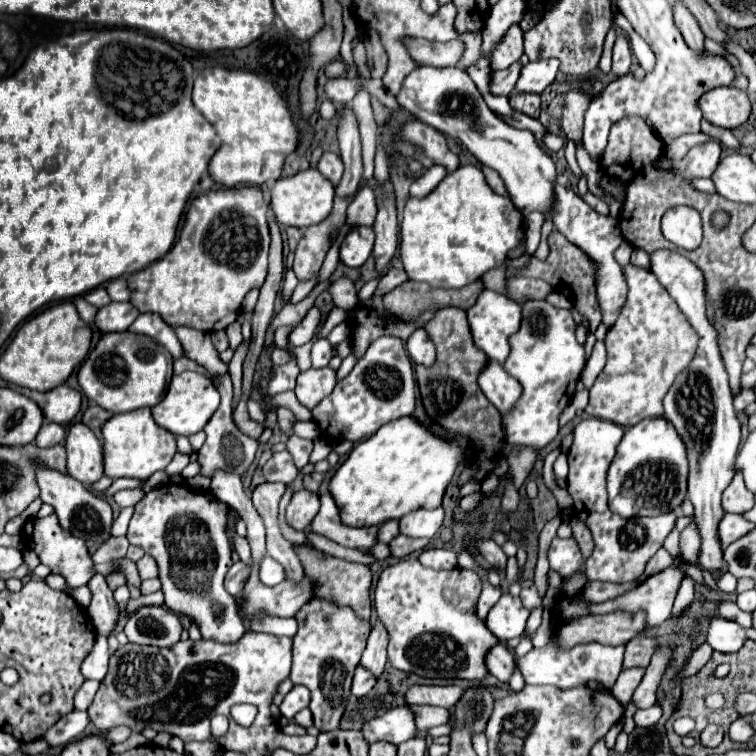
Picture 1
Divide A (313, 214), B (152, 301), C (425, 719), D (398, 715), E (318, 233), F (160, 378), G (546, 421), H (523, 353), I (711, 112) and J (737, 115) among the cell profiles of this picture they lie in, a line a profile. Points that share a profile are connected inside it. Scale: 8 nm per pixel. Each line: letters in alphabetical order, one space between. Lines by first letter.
A
B
C
D
E
F
G H
I J

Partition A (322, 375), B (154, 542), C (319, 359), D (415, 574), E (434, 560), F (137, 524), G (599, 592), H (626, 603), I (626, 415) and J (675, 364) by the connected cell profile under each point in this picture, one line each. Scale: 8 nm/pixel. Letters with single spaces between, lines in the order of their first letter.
A
B F
C
D
E
G
H
I J

